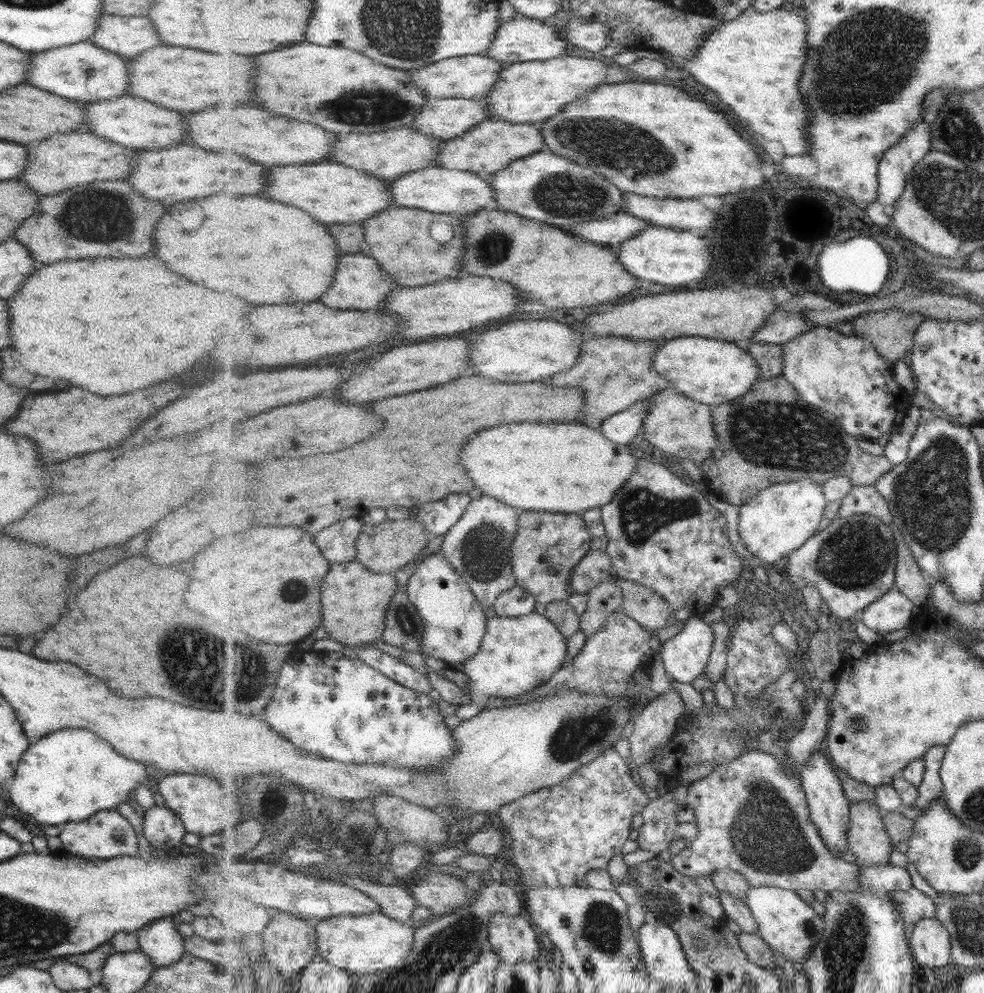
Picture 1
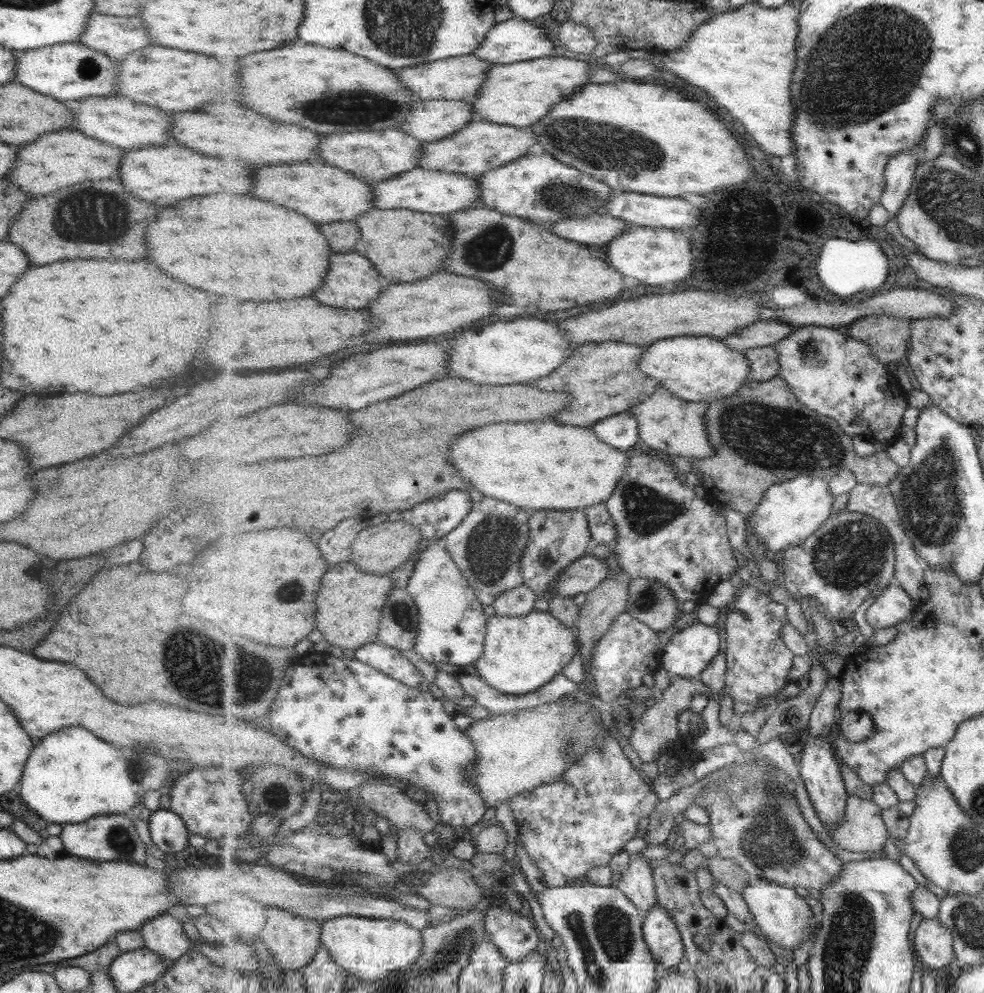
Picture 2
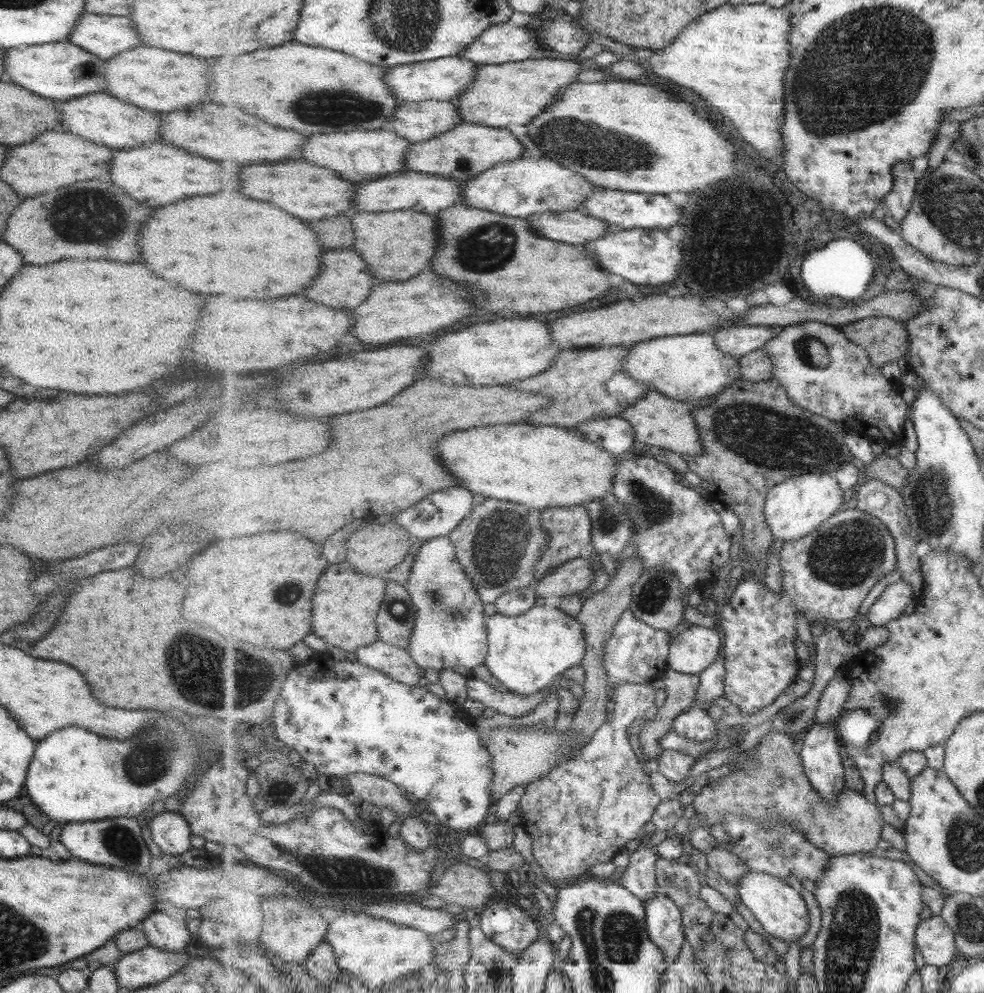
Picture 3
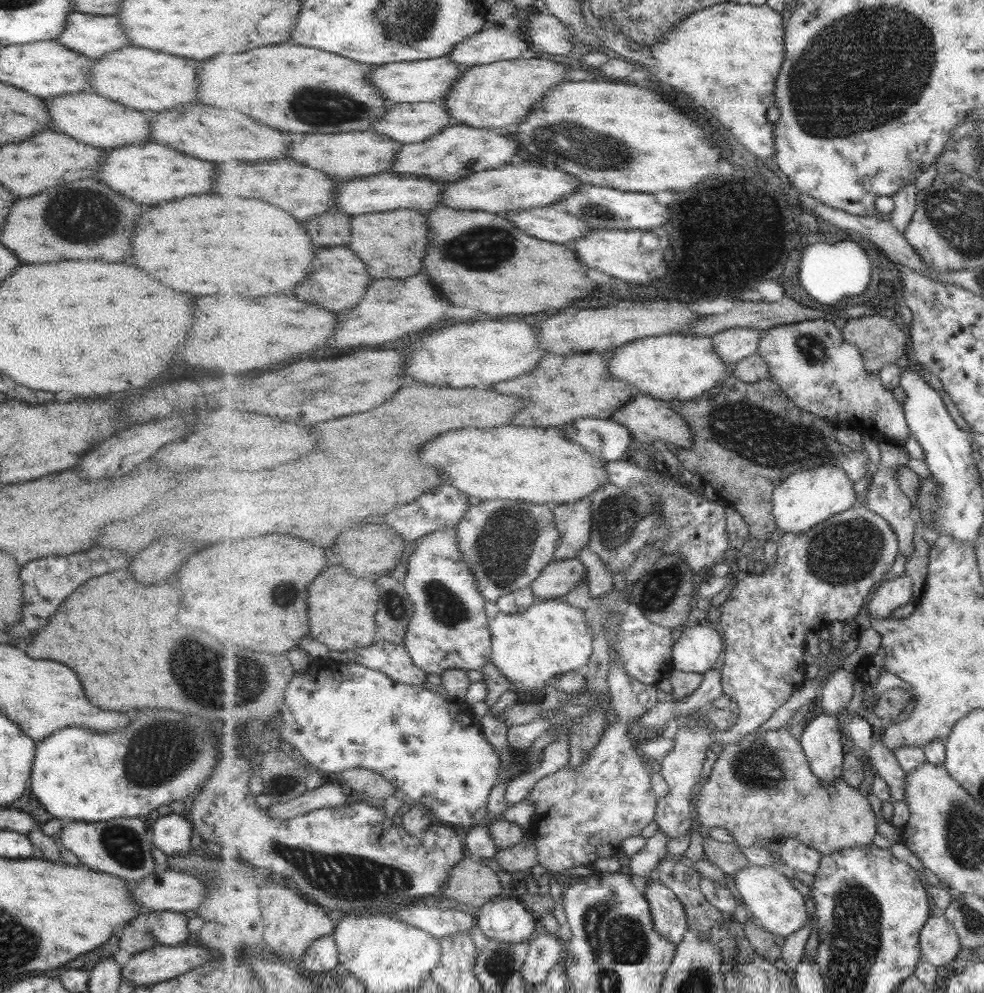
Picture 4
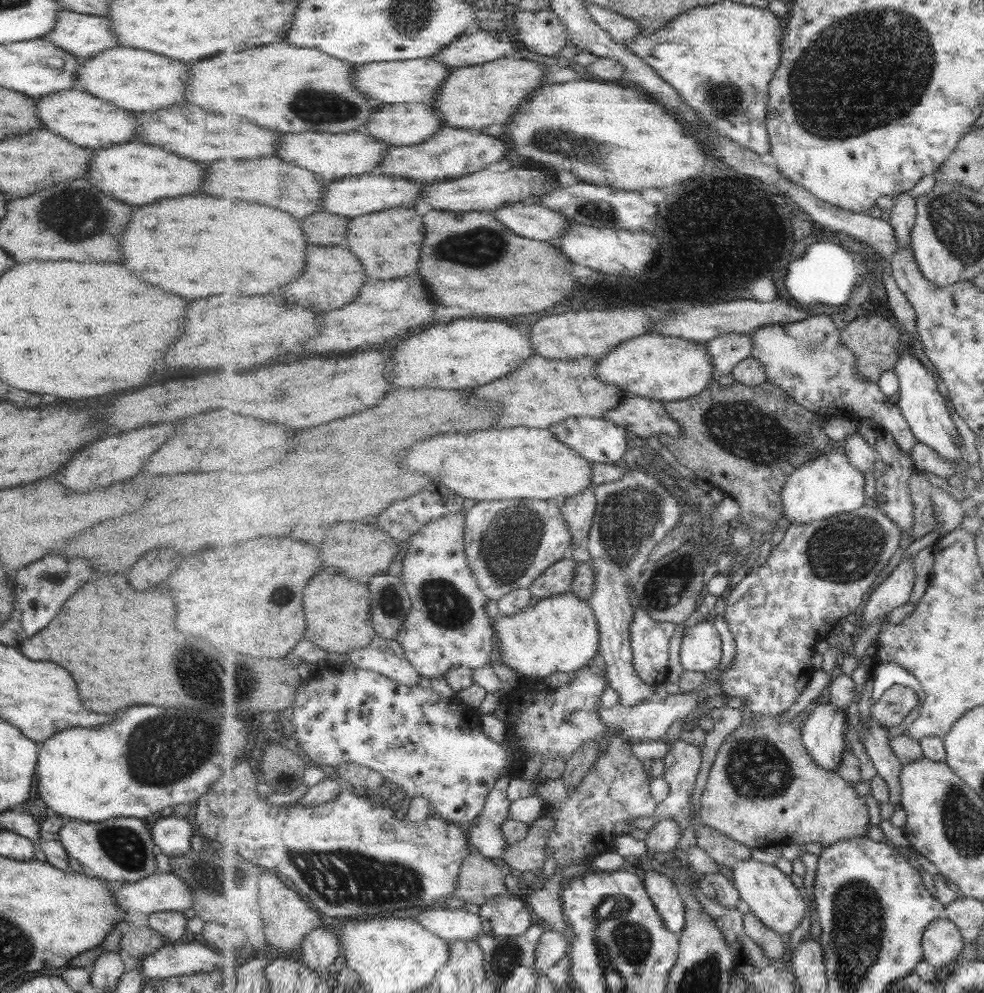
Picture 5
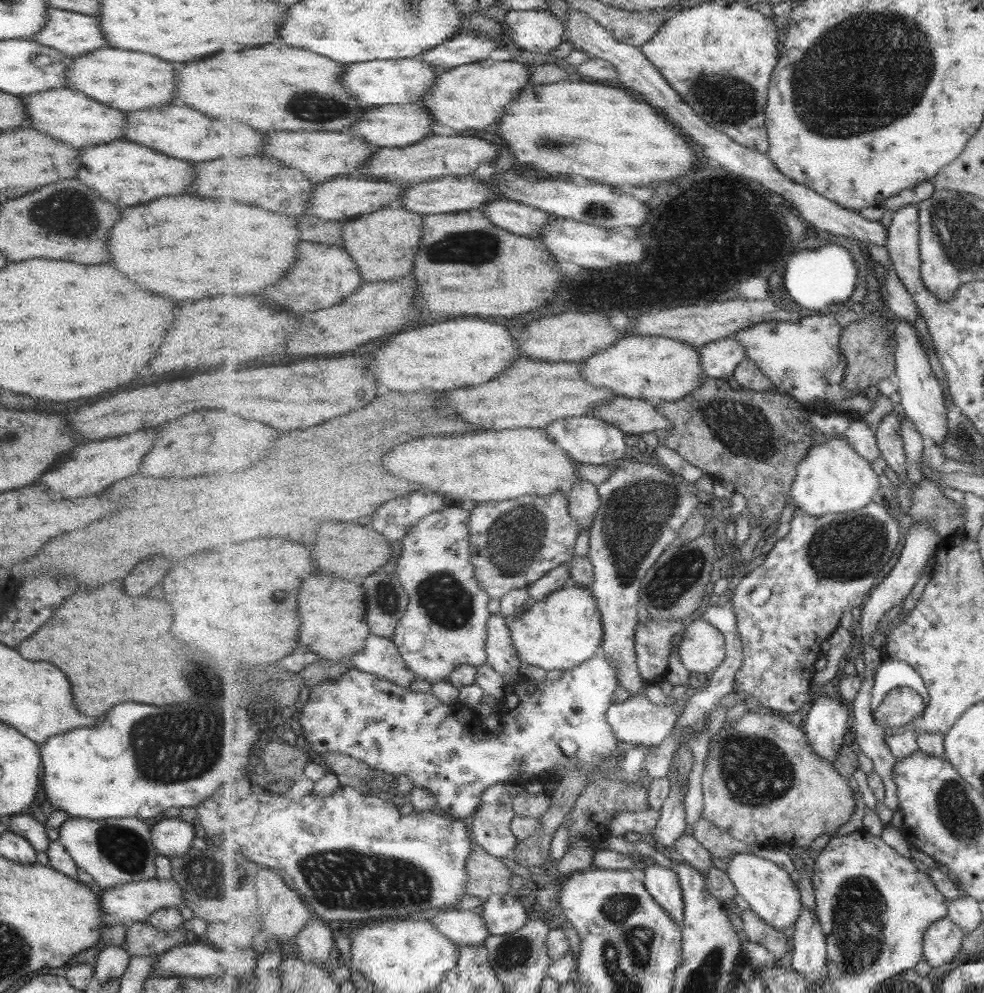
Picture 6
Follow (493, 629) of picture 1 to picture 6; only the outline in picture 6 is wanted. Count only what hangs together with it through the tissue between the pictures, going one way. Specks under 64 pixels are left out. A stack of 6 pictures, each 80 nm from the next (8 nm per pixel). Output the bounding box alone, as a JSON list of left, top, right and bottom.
[506,583,606,672]

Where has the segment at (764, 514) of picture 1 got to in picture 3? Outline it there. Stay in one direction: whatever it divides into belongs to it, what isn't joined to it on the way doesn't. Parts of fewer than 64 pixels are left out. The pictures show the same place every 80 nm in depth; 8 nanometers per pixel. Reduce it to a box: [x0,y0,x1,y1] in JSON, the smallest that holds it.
[767,473,851,545]

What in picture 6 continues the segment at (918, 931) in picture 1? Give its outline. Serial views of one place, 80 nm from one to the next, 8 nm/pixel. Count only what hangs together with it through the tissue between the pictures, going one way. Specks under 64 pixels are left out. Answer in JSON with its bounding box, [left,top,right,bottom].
[924,917,966,968]

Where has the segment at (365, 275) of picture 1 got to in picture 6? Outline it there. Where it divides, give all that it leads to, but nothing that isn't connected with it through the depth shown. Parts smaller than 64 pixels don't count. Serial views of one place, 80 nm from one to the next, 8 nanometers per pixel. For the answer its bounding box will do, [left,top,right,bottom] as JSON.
[271,240,363,314]

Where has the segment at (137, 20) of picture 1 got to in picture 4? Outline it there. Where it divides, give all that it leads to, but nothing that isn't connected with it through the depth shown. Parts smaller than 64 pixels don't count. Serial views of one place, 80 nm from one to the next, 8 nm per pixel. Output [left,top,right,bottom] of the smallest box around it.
[54,11,129,61]

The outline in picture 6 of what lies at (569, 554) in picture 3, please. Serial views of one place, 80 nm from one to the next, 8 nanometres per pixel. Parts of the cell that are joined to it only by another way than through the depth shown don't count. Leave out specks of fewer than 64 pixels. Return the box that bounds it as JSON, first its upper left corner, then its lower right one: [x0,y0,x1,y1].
[570,481,603,530]

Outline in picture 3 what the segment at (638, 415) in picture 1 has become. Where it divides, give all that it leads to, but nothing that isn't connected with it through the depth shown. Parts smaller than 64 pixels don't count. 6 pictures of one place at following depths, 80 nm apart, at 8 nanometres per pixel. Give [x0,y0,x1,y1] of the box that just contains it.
[574,417,637,458]

